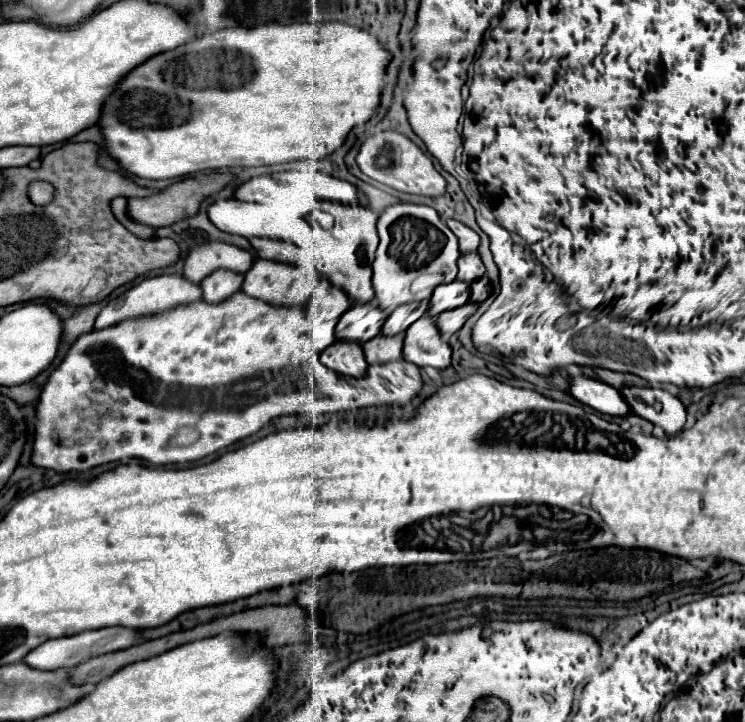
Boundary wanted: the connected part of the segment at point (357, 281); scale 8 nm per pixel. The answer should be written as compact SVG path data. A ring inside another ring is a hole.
M319 202L321 210L335 216L335 226L331 230L323 230L315 226L317 234L329 234L325 238L323 254L319 256L317 270L335 286L343 288L347 296L355 302L369 302L373 298L371 288L371 262L375 260L375 250L379 244L377 236L377 220L379 212L371 210L367 204L331 204L331 202Z

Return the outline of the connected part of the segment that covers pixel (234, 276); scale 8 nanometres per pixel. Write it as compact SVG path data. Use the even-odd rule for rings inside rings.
M215 270L211 272L211 276L205 276L205 280L201 280L201 290L203 290L203 300L211 302L211 304L219 304L225 298L229 298L231 294L235 294L237 290L241 290L243 284L243 276L231 270Z

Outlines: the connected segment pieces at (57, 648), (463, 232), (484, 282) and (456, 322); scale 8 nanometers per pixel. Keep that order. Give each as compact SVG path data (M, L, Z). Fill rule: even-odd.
M101 628L101 630L89 630L89 632L81 632L75 636L67 636L67 638L57 638L57 640L47 640L41 646L33 648L23 662L31 664L31 668L39 668L39 670L55 670L55 668L73 668L77 664L81 664L83 660L89 660L91 656L101 656L107 652L115 652L115 650L123 650L129 648L133 644L141 642L137 630L131 628Z
M447 220L447 226L451 228L451 232L457 236L459 240L459 250L461 254L465 252L475 252L479 248L479 236L465 224L457 222L457 220Z
M483 276L483 278L479 278L479 280L475 280L473 284L471 284L471 294L469 294L469 300L471 302L483 302L487 296L489 296L489 280L487 280L487 276Z
M467 302L467 304L463 304L463 306L459 306L459 308L453 308L451 312L441 312L441 316L437 316L437 320L435 320L435 324L437 324L441 336L443 336L443 334L445 334L445 336L455 334L475 310L477 310L477 304Z

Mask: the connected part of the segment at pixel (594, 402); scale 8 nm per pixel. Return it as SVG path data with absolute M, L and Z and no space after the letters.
M575 376L575 378L571 378L571 394L579 402L591 406L593 410L597 410L601 414L609 414L609 416L631 414L631 406L625 404L623 394L605 382L589 380L585 376Z

